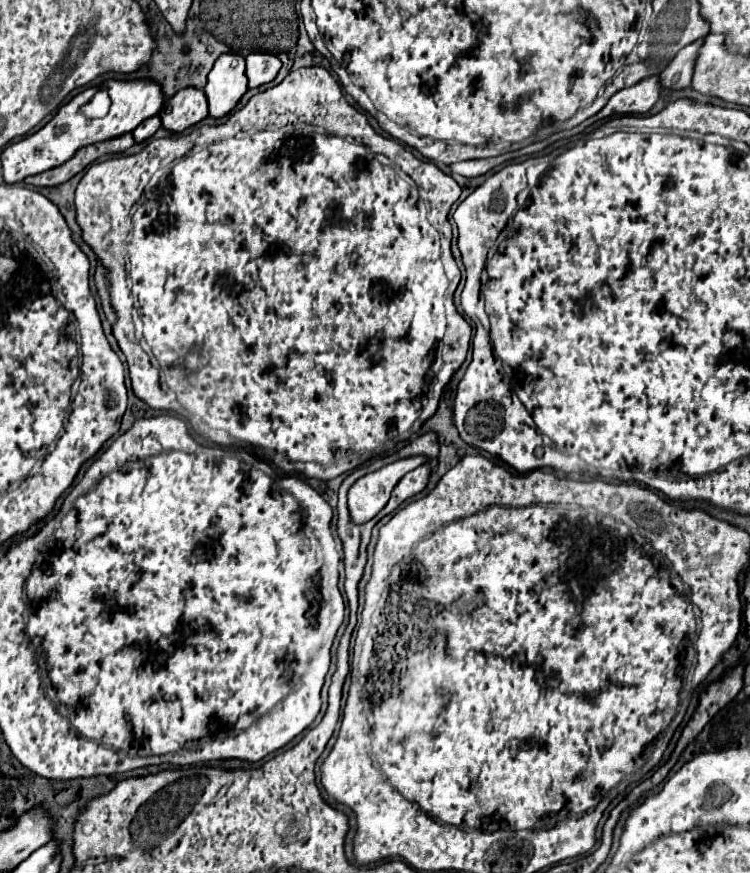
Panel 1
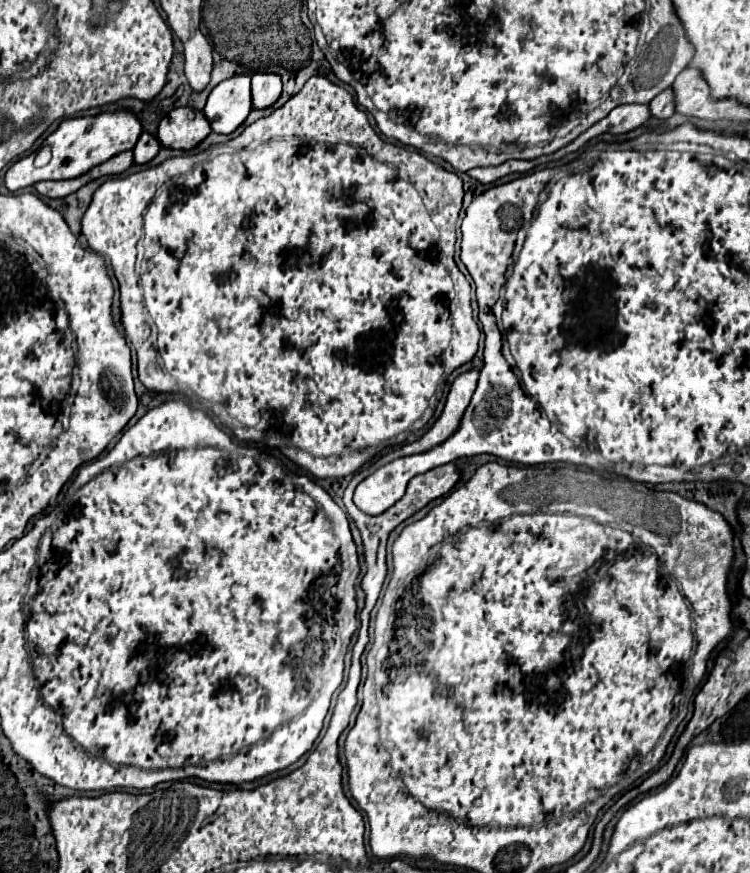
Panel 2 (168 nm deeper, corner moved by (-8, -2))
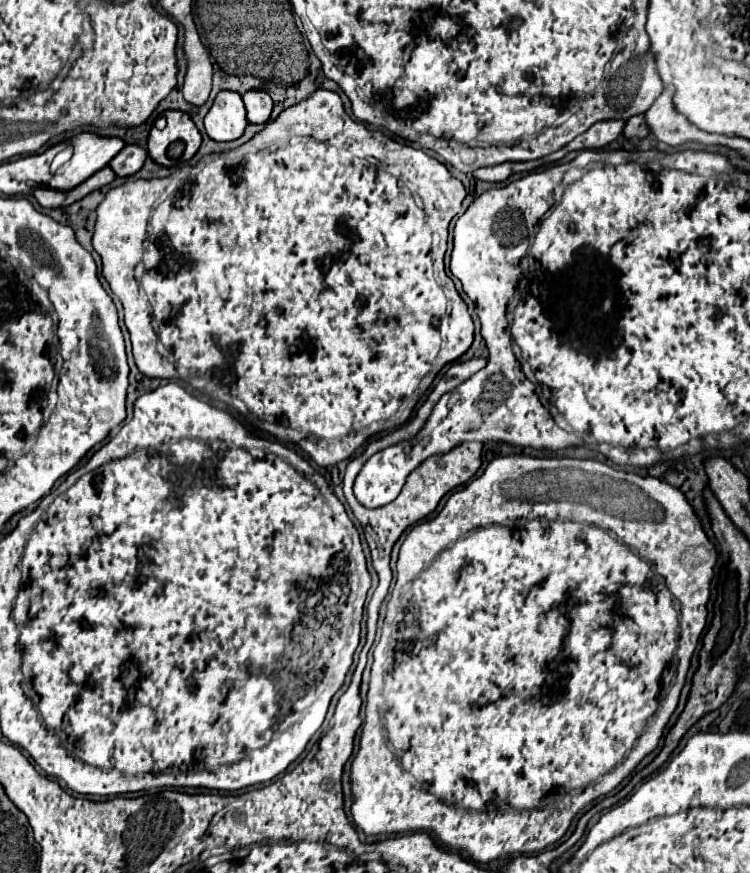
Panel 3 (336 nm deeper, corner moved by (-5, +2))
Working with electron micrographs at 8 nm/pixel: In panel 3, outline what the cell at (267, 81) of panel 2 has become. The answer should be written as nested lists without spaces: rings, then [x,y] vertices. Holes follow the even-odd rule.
[[[259,88],[247,90],[243,94],[243,102],[247,108],[247,120],[249,122],[265,124],[269,120],[271,110],[273,110],[273,100],[271,100],[267,90],[259,90]]]

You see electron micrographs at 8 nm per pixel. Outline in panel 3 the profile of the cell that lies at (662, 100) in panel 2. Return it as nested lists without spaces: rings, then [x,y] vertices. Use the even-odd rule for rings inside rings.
[[[639,114],[639,116],[631,116],[625,124],[625,130],[623,134],[627,138],[633,138],[633,136],[639,136],[639,138],[645,138],[649,134],[649,126],[645,122],[645,114]]]

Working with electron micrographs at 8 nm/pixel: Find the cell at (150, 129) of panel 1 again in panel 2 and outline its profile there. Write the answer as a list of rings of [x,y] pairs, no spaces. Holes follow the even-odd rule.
[[[142,132],[140,138],[138,138],[138,142],[136,142],[136,146],[134,146],[134,150],[132,150],[134,164],[140,164],[140,166],[148,164],[158,154],[158,150],[160,150],[158,140],[152,134]]]

